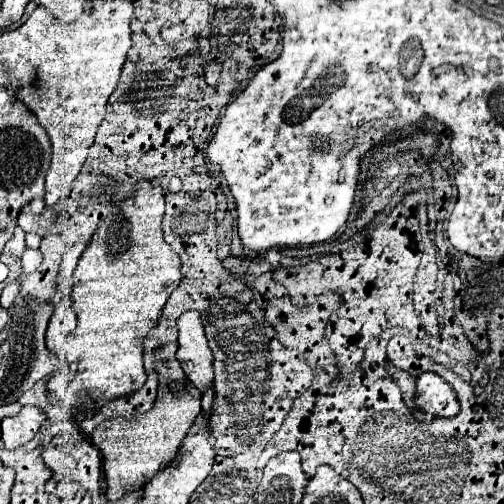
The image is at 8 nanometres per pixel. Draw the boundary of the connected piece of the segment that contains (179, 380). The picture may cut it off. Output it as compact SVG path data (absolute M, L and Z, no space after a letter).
M170 342L154 350L154 362L156 362L154 370L160 376L158 398L154 406L140 418L106 420L98 424L96 430L92 432L92 442L102 452L104 458L108 500L118 500L130 492L140 490L164 468L164 464L172 462L172 458L176 458L180 450L182 438L188 436L190 426L202 412L200 408L202 392L196 390L196 386L192 386L192 382L188 382L188 378L184 376L180 362L176 360L176 348L178 344Z

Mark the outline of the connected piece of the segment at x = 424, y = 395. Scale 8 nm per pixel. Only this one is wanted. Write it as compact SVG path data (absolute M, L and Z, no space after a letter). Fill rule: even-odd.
M424 372L418 376L414 406L424 414L442 418L452 418L460 410L454 390L434 372Z

